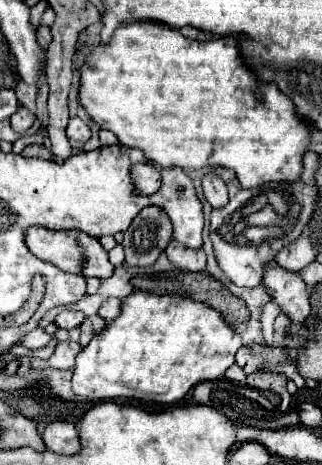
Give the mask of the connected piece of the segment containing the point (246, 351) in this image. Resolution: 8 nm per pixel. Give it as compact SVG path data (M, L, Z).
M243 346L237 354L235 354L235 362L243 368L245 374L251 374L259 368L271 370L271 372L281 372L285 374L289 380L293 380L297 384L297 388L303 388L305 380L301 378L301 374L297 372L295 362L285 362L285 350L281 348L271 348L271 346Z

